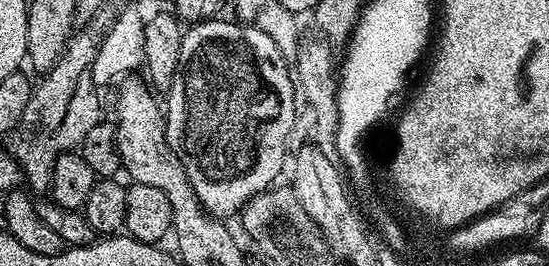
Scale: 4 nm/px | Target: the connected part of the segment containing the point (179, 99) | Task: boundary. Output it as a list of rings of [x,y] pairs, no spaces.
[[[215,17],[185,28],[178,72],[164,99],[168,145],[176,157],[180,157],[200,205],[207,215],[215,217],[237,216],[252,197],[275,186],[274,178],[288,163],[294,117],[294,76],[287,56],[280,53],[276,41],[257,25],[229,23],[222,18]]]

